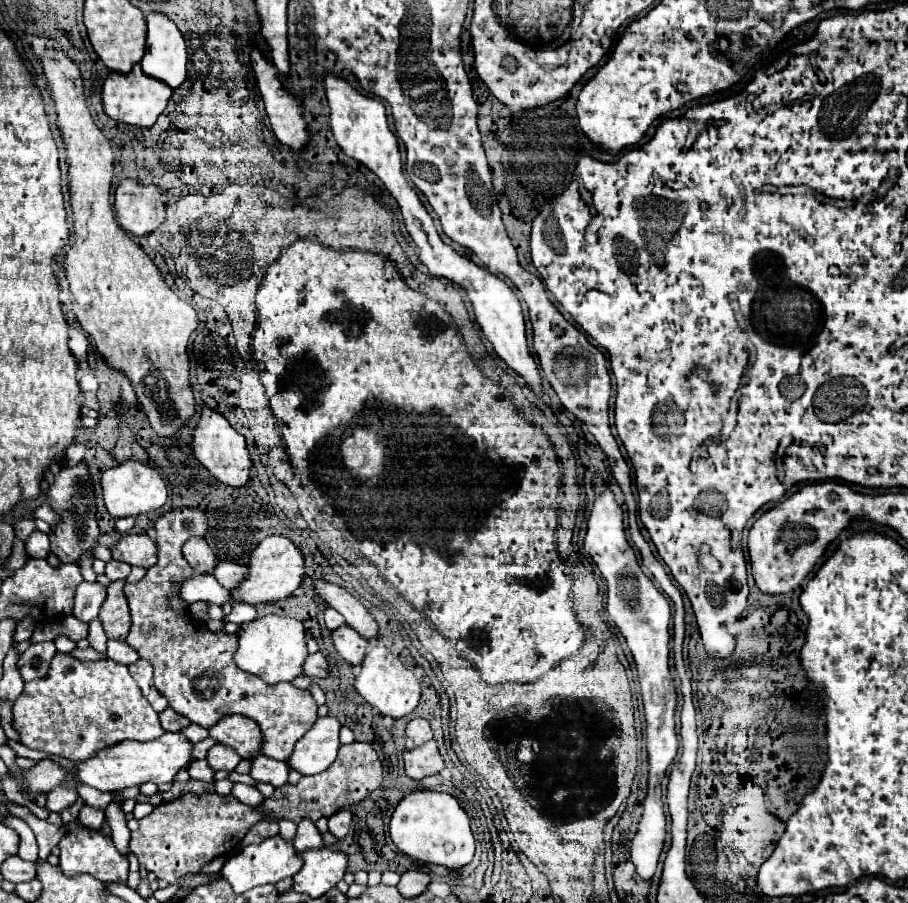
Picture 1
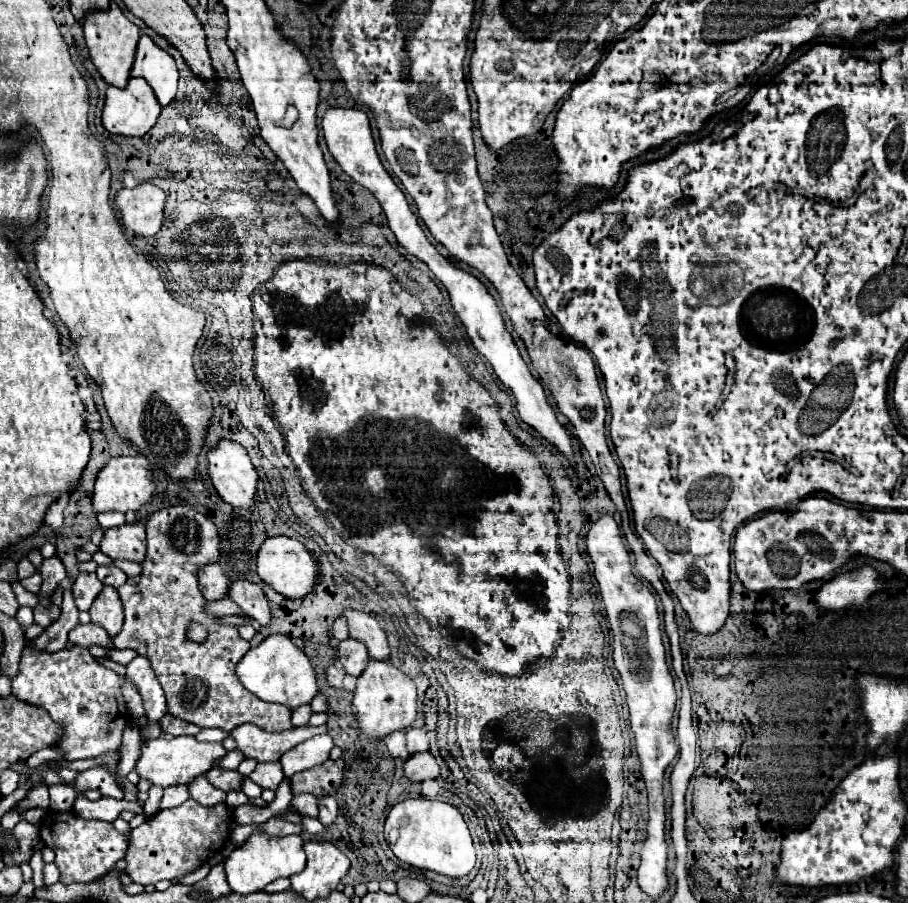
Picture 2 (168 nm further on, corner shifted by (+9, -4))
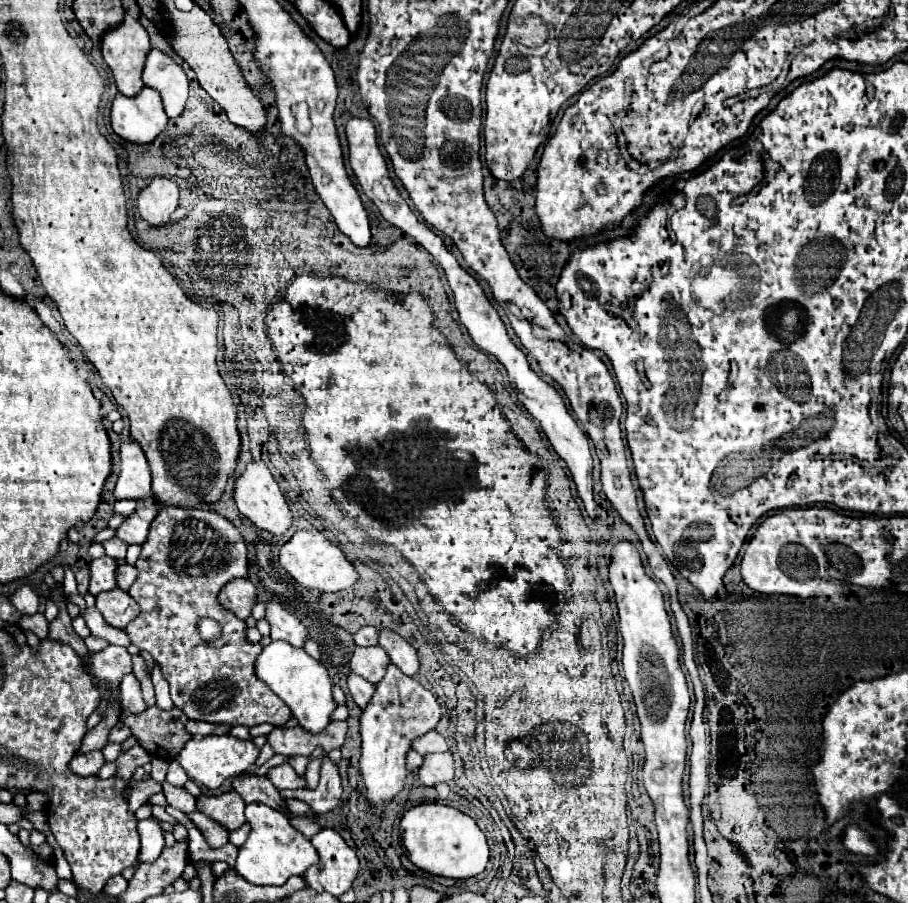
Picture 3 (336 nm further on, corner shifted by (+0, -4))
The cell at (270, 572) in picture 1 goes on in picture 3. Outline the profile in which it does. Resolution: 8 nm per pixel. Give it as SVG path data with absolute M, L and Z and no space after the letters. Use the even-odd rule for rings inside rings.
M306 530L296 532L280 548L280 564L298 584L320 590L320 592L340 592L358 582L358 572L354 564L322 532L306 532Z

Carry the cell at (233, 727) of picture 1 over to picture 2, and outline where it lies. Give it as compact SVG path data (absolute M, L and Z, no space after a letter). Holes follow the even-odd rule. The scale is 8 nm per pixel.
M241 724L229 732L229 736L237 742L237 748L243 752L245 758L253 758L257 762L277 762L283 752L297 746L299 742L315 736L325 734L327 726L301 726L293 732L283 734L269 734L253 724Z

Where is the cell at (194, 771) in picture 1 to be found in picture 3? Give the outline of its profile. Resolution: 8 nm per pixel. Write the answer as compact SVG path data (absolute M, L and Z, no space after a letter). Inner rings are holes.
M242 774L240 778L234 780L234 790L244 798L246 804L250 802L262 802L274 810L286 810L286 802L280 796L280 792L266 780L264 776L248 776Z

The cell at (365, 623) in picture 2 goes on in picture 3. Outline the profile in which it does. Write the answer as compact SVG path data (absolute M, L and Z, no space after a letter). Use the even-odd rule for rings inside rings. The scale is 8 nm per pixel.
M380 630L378 644L388 652L392 664L396 664L406 676L416 676L420 670L420 660L416 650L396 632L392 630Z

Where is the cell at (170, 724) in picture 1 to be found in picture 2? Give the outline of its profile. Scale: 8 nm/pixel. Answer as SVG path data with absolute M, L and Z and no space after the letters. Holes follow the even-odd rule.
M165 714L159 720L159 724L161 724L161 730L163 730L163 736L187 736L187 734L195 736L201 730L199 726L193 726L193 724L185 722L185 720L169 716L169 714Z

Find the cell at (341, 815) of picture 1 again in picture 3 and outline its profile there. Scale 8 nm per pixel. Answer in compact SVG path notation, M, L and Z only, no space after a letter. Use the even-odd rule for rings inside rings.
M322 758L322 768L320 768L320 782L316 790L296 789L281 790L282 798L293 798L306 802L316 814L326 814L330 812L340 796L342 796L342 786L340 786L340 774L338 766L330 758Z

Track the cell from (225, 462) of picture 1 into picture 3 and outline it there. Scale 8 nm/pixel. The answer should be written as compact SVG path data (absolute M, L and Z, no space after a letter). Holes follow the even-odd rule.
M250 462L246 472L236 480L234 500L238 510L260 530L266 530L274 536L282 536L292 526L292 512L284 500L284 494L278 482L272 478L270 470L262 462Z

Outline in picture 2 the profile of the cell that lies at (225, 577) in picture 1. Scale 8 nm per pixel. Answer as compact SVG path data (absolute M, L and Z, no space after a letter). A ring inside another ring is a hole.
M233 580L229 584L229 598L251 618L255 618L261 626L271 622L271 612L263 594L263 588L249 580Z

